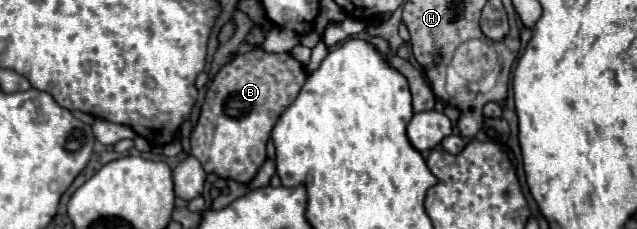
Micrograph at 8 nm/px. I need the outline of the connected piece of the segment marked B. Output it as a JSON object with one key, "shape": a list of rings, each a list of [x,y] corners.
{"shape":[[[256,49],[236,55],[216,73],[206,91],[200,119],[190,133],[190,153],[208,173],[250,183],[266,159],[266,141],[272,127],[280,119],[280,113],[296,101],[304,81],[304,65],[290,53],[274,55]]]}

